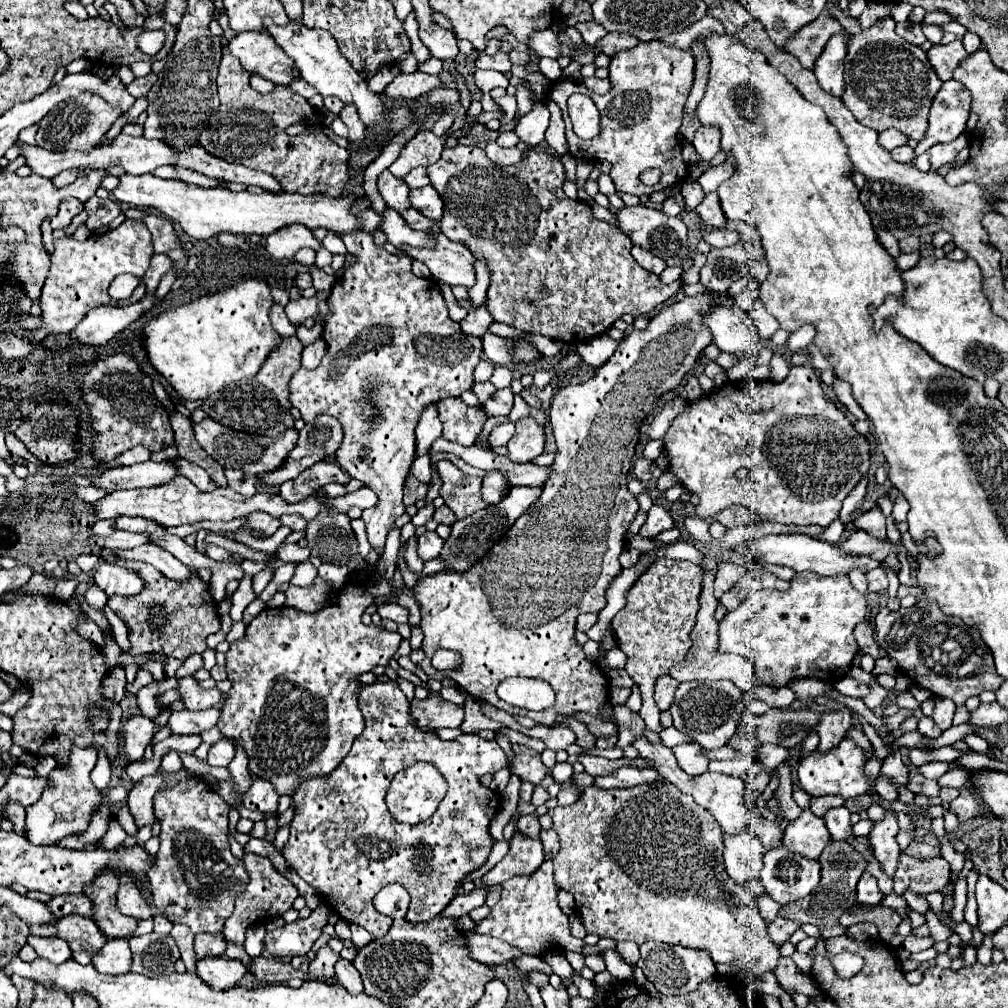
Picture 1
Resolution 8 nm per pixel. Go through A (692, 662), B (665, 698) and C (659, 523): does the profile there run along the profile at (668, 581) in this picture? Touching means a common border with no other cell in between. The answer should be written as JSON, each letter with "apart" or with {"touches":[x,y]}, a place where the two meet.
{"A":{"touches":[693,627]},"B":{"touches":[653,691]},"C":"apart"}

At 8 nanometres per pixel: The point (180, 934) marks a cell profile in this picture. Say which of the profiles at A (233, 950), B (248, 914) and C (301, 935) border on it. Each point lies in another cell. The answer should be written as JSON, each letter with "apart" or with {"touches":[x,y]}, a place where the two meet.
{"A":"apart","B":"apart","C":"apart"}

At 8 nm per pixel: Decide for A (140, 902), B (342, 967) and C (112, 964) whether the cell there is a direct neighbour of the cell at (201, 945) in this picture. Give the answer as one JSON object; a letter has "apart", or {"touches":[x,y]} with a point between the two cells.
{"A":"apart","B":"apart","C":"apart"}

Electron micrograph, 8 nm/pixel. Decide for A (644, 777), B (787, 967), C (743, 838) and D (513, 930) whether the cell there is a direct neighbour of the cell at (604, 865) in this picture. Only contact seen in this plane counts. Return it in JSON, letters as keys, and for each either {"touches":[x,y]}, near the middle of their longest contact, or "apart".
{"A":{"touches":[625,787]},"B":{"touches":[777,963]},"C":{"touches":[725,867]},"D":{"touches":[553,874]}}

